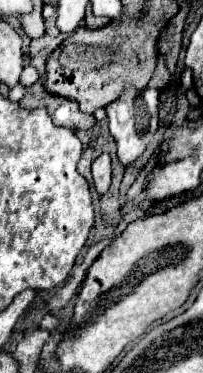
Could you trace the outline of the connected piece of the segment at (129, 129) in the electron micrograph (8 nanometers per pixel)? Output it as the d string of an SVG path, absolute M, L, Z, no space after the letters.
M146 88L142 92L126 90L126 96L120 96L120 100L116 100L114 104L106 108L110 132L116 138L116 146L118 146L118 160L124 168L132 168L136 160L142 158L142 154L148 150L158 130L158 122L160 122L160 116L158 116L160 100L158 98L160 98L160 90L154 90L154 88Z

